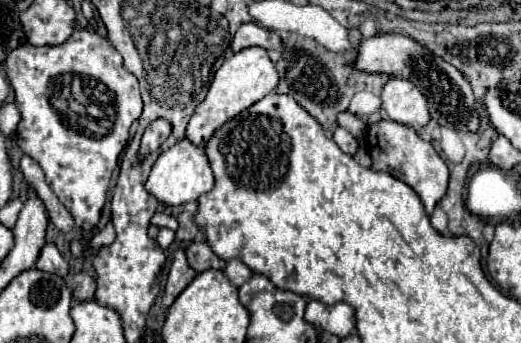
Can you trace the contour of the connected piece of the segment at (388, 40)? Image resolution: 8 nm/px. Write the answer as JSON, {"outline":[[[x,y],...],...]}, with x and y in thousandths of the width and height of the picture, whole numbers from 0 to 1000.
{"outline":[[[727,99],[701,111],[693,122],[681,198],[697,210],[731,210],[754,227],[781,227],[781,233],[789,227],[789,239],[820,286],[823,332],[843,367],[889,385],[919,385],[919,303],[904,262],[904,245],[889,227],[889,216],[873,192],[858,187],[843,163],[831,163],[820,140],[812,140],[797,117],[766,99]]]}

